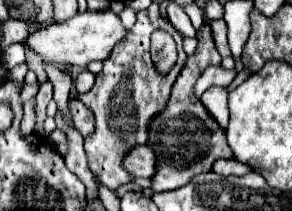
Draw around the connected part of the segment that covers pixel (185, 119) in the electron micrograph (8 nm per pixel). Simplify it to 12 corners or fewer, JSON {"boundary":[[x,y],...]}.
{"boundary":[[211,29],[197,31],[171,97],[149,123],[153,191],[187,185],[233,159],[225,131],[193,85],[221,65]]}

